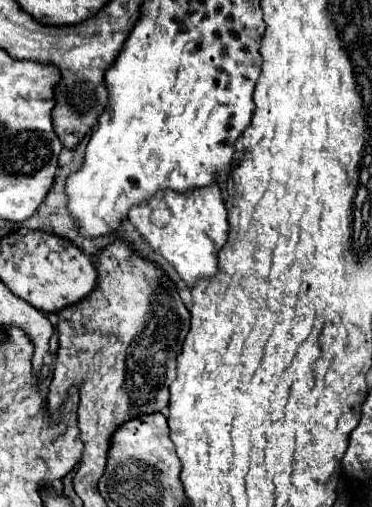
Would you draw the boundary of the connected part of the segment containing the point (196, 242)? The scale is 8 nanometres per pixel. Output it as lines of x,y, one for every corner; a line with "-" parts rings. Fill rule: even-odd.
218,183
204,189
194,189
194,193
172,193
172,189
156,193
152,201
132,207
128,219
146,237
150,247
176,267
188,285
194,285
198,277
216,275
218,251
226,243
228,235
226,205

